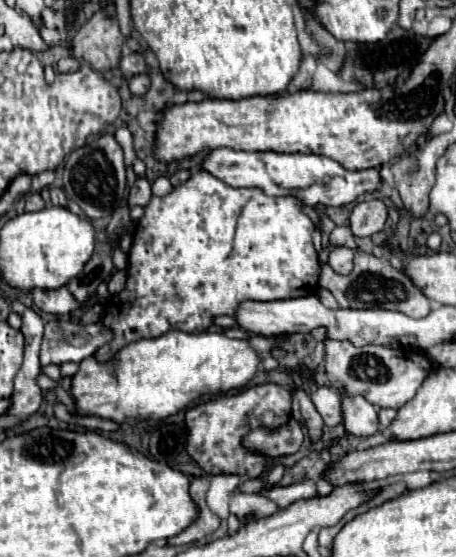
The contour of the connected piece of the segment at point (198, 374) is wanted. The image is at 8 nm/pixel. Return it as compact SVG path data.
M170 330L158 338L142 338L124 346L108 362L98 362L94 356L84 358L80 364L80 370L72 378L70 394L74 398L74 412L80 416L88 414L88 416L110 418L118 424L122 422L134 424L140 418L162 420L166 416L172 416L202 394L242 388L252 380L256 368L258 368L258 356L248 346L246 340L232 340L218 332L186 334L186 332Z

